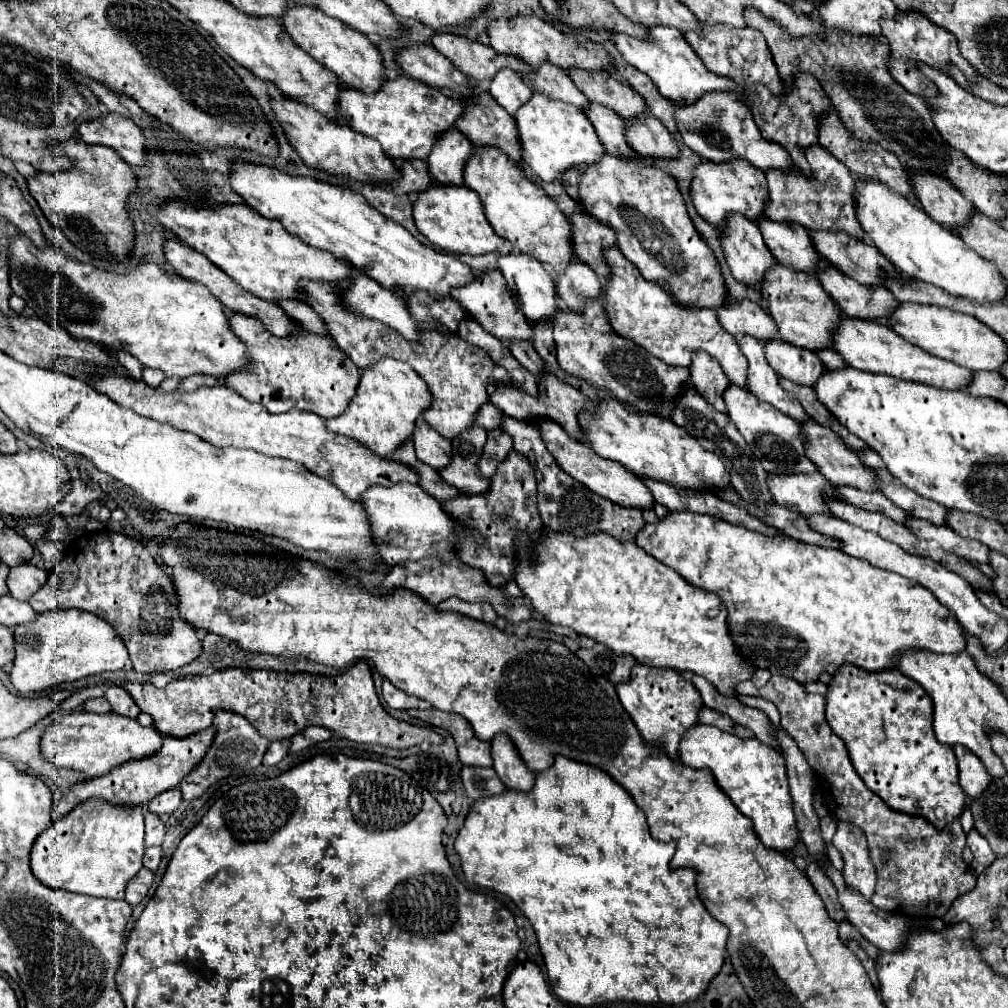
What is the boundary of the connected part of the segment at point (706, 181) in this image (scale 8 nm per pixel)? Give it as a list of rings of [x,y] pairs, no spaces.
[[[701,162],[695,168],[691,198],[703,220],[717,228],[725,228],[729,214],[743,214],[753,222],[765,218],[765,200],[769,198],[769,192],[765,174],[761,174],[761,170],[755,166],[749,166],[749,162],[729,162],[729,166],[713,166],[711,162]]]

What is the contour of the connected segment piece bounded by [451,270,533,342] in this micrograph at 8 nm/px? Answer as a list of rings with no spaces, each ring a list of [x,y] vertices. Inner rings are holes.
[[[499,270],[485,272],[481,278],[471,282],[469,286],[457,288],[451,296],[471,314],[471,318],[475,318],[495,338],[499,338],[503,342],[531,340],[533,338],[531,326],[529,326],[529,322],[525,322],[525,314],[521,314],[519,302],[513,298],[513,294],[509,294],[509,288],[505,286],[505,278]]]

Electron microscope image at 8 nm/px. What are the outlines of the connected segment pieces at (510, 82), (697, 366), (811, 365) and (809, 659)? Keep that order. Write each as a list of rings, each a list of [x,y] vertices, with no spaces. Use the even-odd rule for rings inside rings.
[[[501,70],[501,74],[497,74],[497,78],[491,80],[491,88],[489,94],[511,114],[515,116],[515,112],[529,102],[529,98],[533,96],[533,92],[529,90],[529,86],[521,80],[519,74],[513,74],[511,70]]]
[[[705,352],[693,354],[693,366],[689,368],[691,382],[697,388],[697,392],[719,412],[727,412],[723,394],[731,386],[727,376],[723,374],[717,360],[709,358]]]
[[[769,340],[763,348],[773,370],[795,384],[813,388],[827,372],[827,366],[817,354],[809,354],[809,350],[797,350],[797,346],[789,346],[789,342]]]
[[[669,512],[669,516],[661,518],[657,524],[645,524],[645,528],[637,534],[637,544],[643,550],[647,550],[647,554],[657,558],[659,562],[677,570],[691,586],[713,592],[723,600],[723,604],[729,610],[729,630],[733,634],[733,640],[737,642],[737,646],[741,646],[741,654],[749,656],[749,662],[753,662],[757,668],[769,668],[771,674],[791,676],[801,684],[817,680],[821,672],[833,674],[845,662],[855,664],[855,666],[859,666],[867,672],[895,670],[897,668],[897,664],[893,664],[895,658],[899,654],[905,654],[907,650],[929,650],[929,652],[935,652],[935,654],[961,654],[965,650],[965,644],[967,644],[965,636],[963,636],[963,628],[957,622],[955,614],[951,610],[947,610],[941,602],[937,602],[937,598],[933,598],[933,594],[929,594],[929,590],[925,590],[921,584],[911,582],[907,578],[901,578],[899,574],[885,572],[877,566],[871,566],[869,562],[847,556],[839,550],[825,550],[825,548],[819,548],[819,546],[799,542],[795,538],[767,538],[767,536],[763,536],[759,532],[751,532],[743,526],[733,526],[733,524],[723,522],[719,518],[713,518],[713,516],[707,516],[707,514],[701,516],[701,514],[693,514],[693,512]]]

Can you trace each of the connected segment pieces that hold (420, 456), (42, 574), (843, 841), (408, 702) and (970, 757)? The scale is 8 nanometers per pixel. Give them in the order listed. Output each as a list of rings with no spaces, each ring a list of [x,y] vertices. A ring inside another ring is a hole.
[[[423,418],[417,420],[417,430],[413,438],[417,460],[435,468],[437,472],[451,464],[451,442],[445,442]]]
[[[21,564],[9,570],[7,588],[17,600],[29,600],[47,582],[47,572],[35,568],[33,564]]]
[[[839,822],[831,842],[841,852],[841,858],[845,862],[845,886],[859,892],[865,900],[871,900],[875,892],[875,866],[869,858],[865,834],[853,824]]]
[[[383,680],[383,698],[387,702],[389,708],[403,708],[403,710],[409,710],[409,708],[419,708],[419,710],[425,710],[425,708],[431,708],[429,702],[425,700],[419,700],[419,698],[413,698],[401,690],[397,690],[391,682]]]
[[[955,746],[953,750],[957,756],[957,764],[959,764],[959,784],[961,784],[963,792],[967,794],[967,798],[975,800],[989,786],[991,776],[987,774],[981,760],[975,754],[971,754],[967,748]]]

